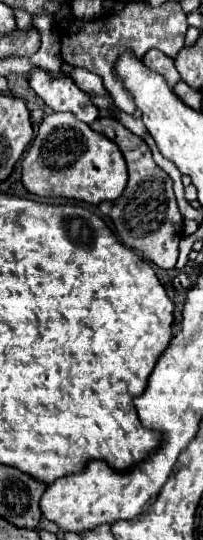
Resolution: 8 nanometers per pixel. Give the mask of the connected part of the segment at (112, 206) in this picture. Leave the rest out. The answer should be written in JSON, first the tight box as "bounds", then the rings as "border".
{"bounds":[91,116,183,270],"border":[[[115,116],[97,118],[91,124],[91,128],[109,136],[109,140],[113,140],[119,146],[129,168],[129,182],[121,198],[113,202],[111,200],[101,202],[99,210],[113,220],[117,236],[125,246],[141,250],[151,262],[155,262],[157,266],[165,270],[173,268],[177,264],[179,240],[183,236],[183,216],[179,214],[179,208],[177,208],[171,176],[155,164],[145,140],[135,136],[131,130],[127,130]]]}

